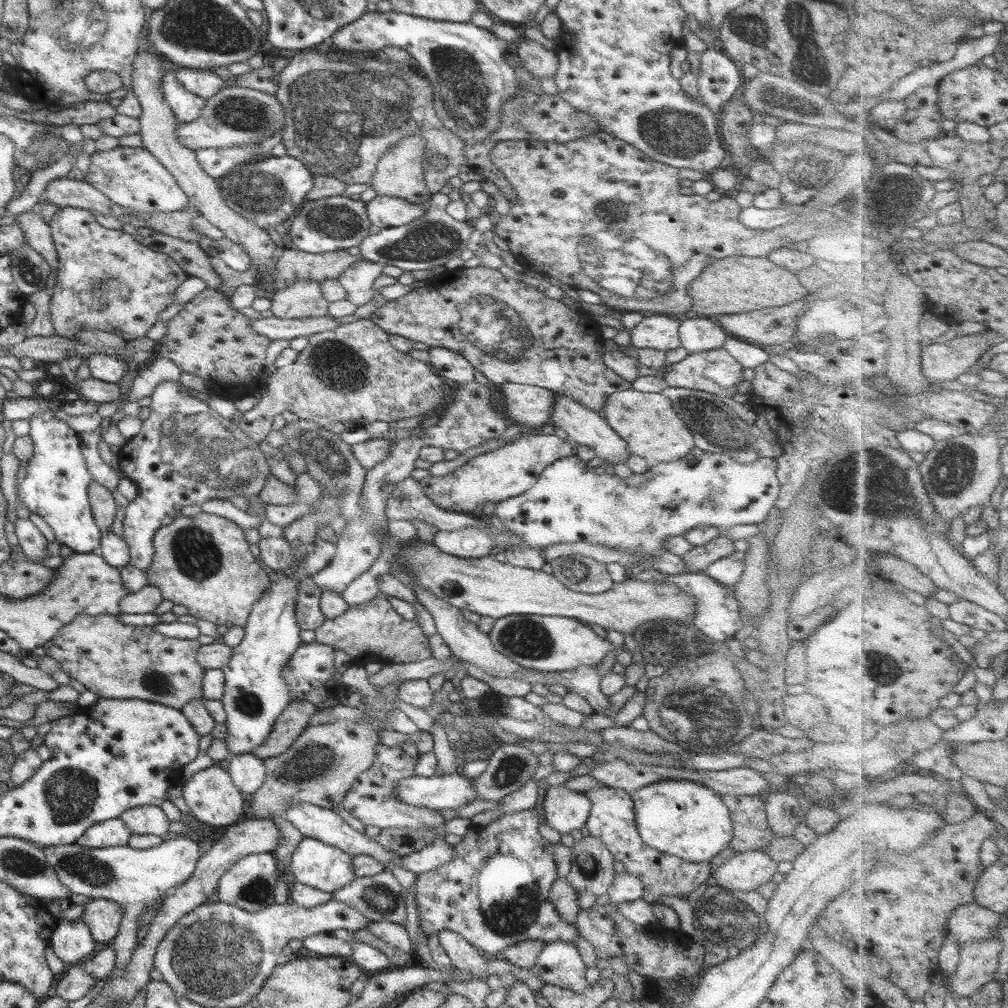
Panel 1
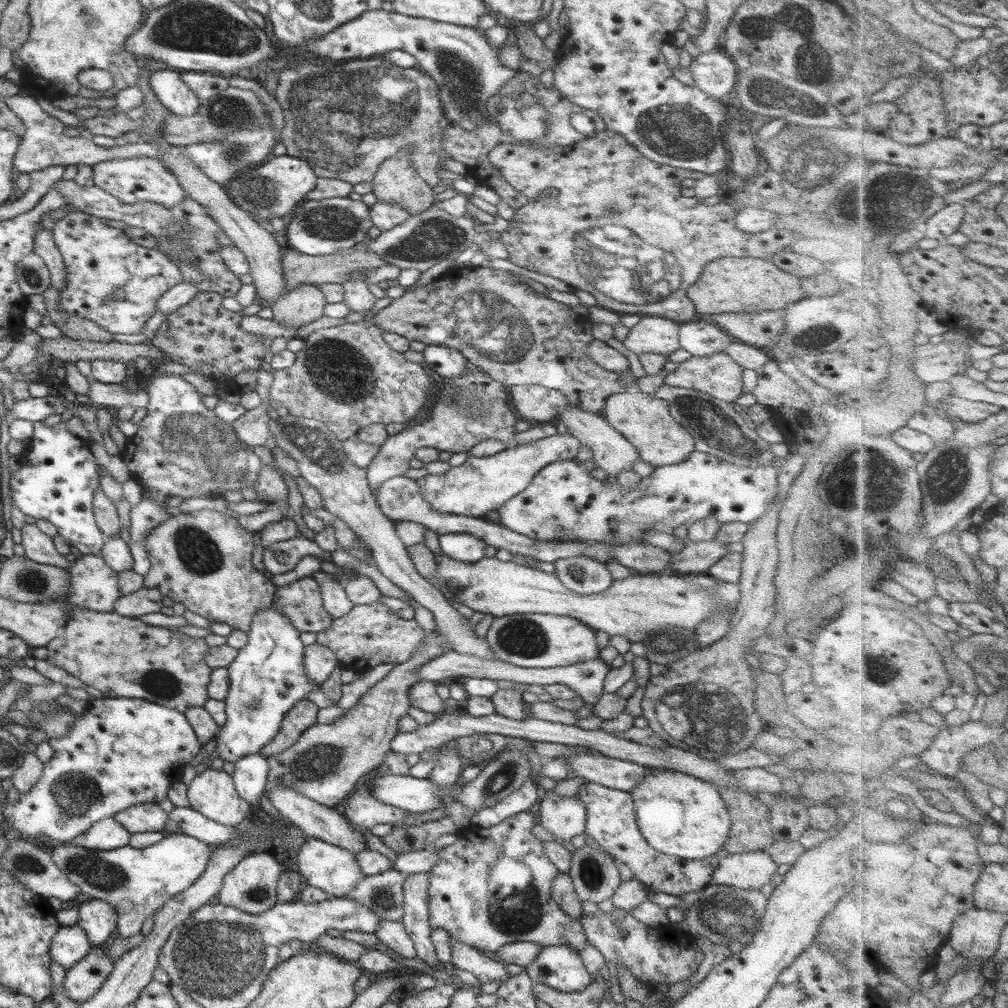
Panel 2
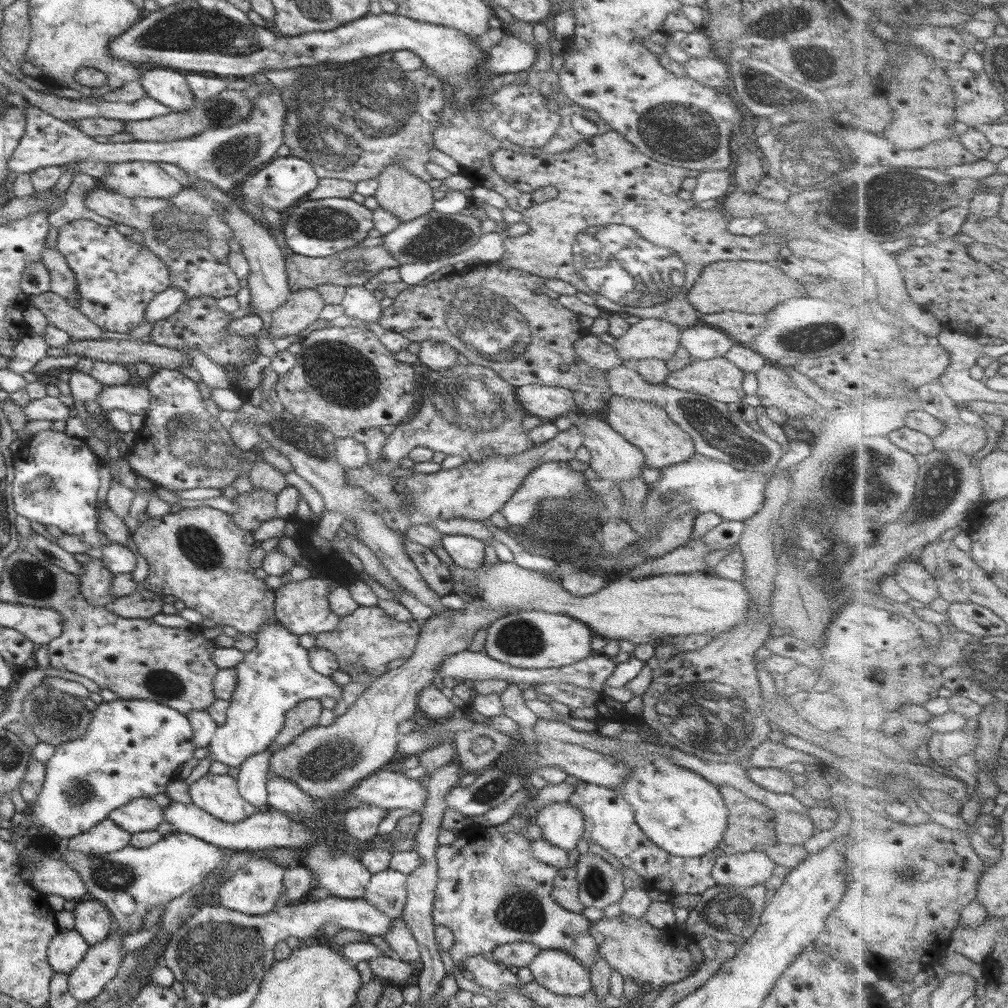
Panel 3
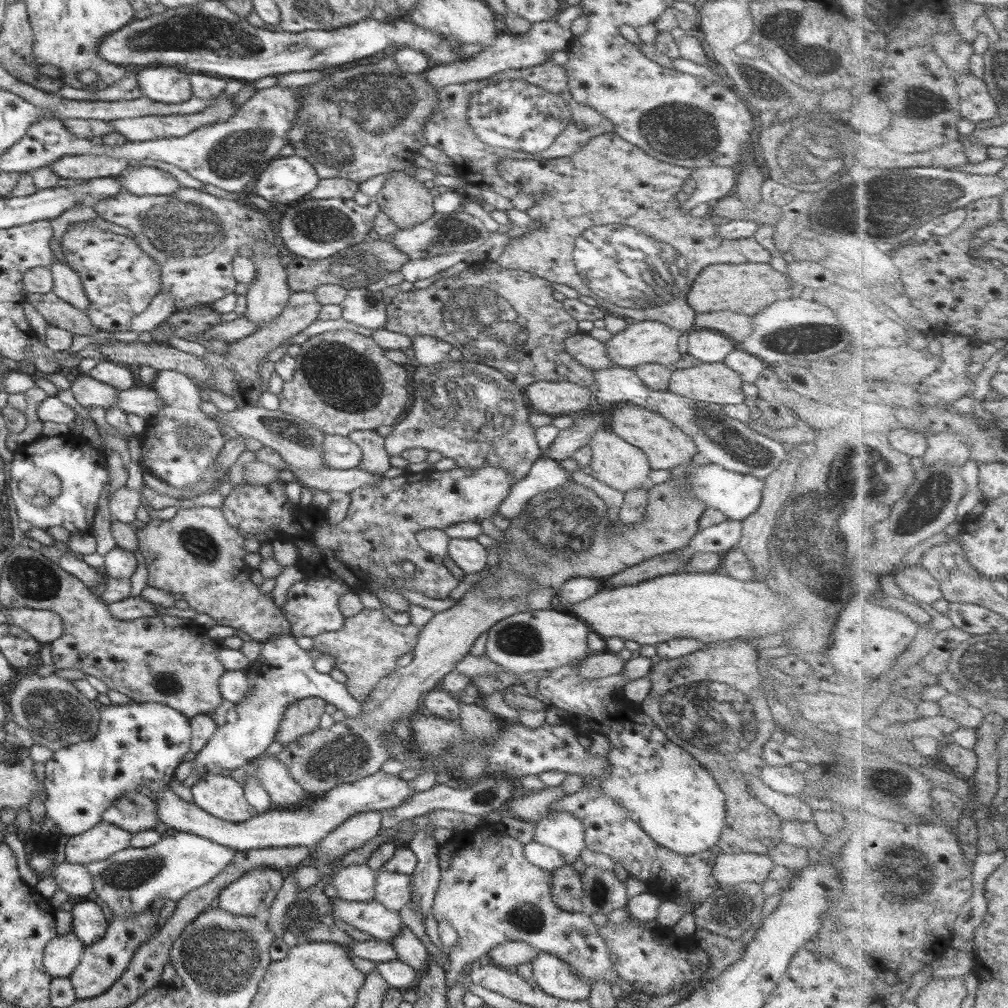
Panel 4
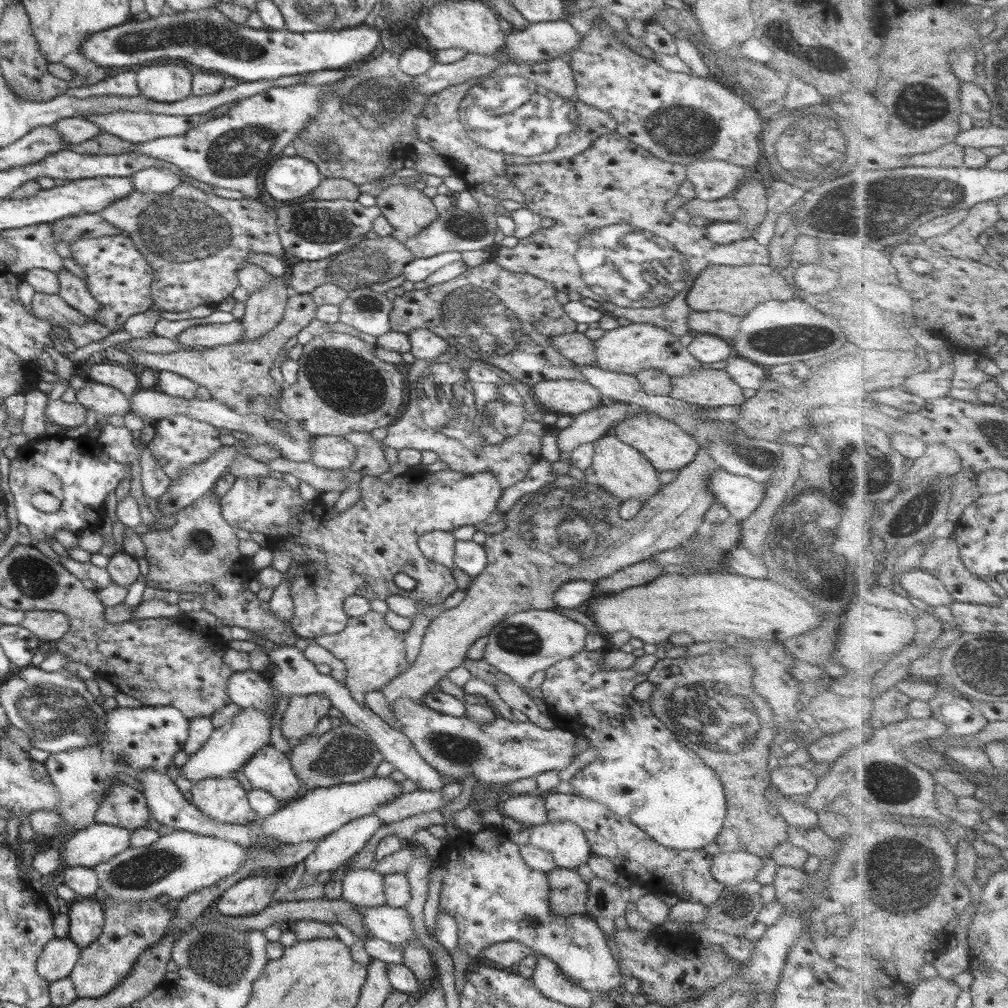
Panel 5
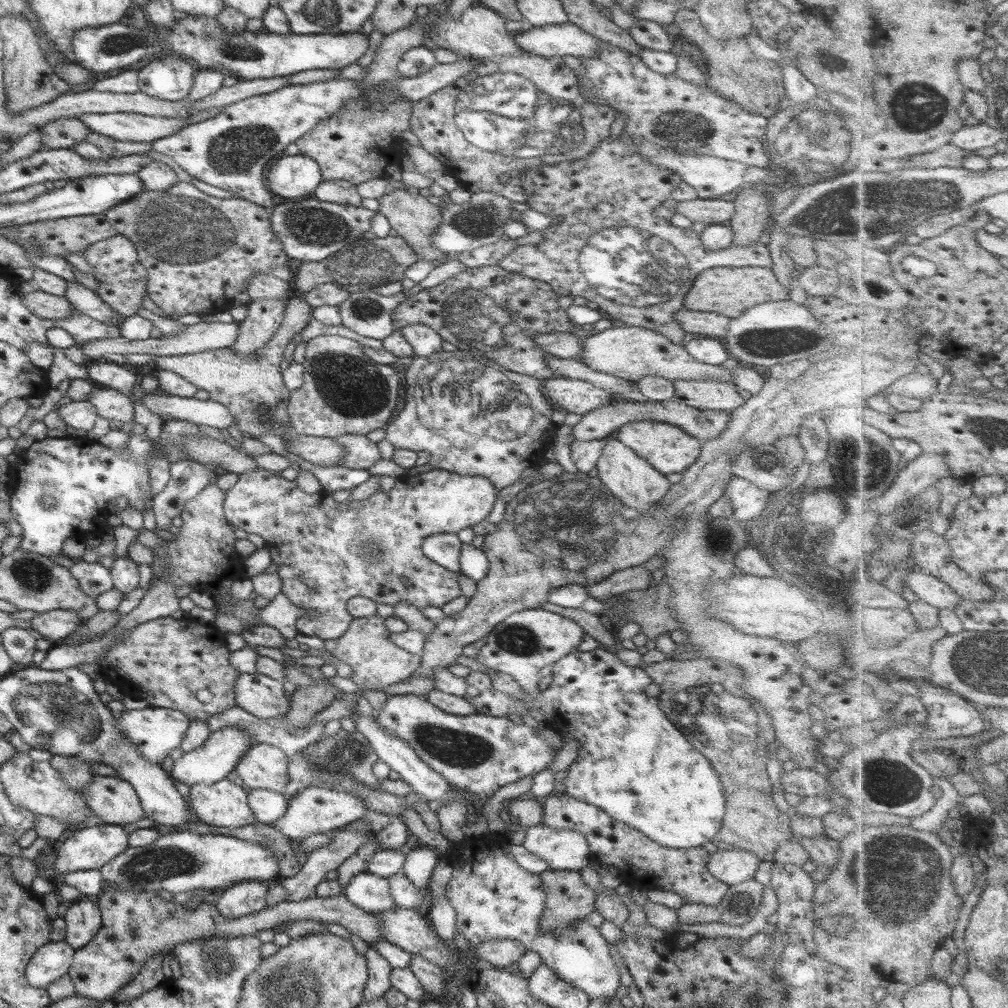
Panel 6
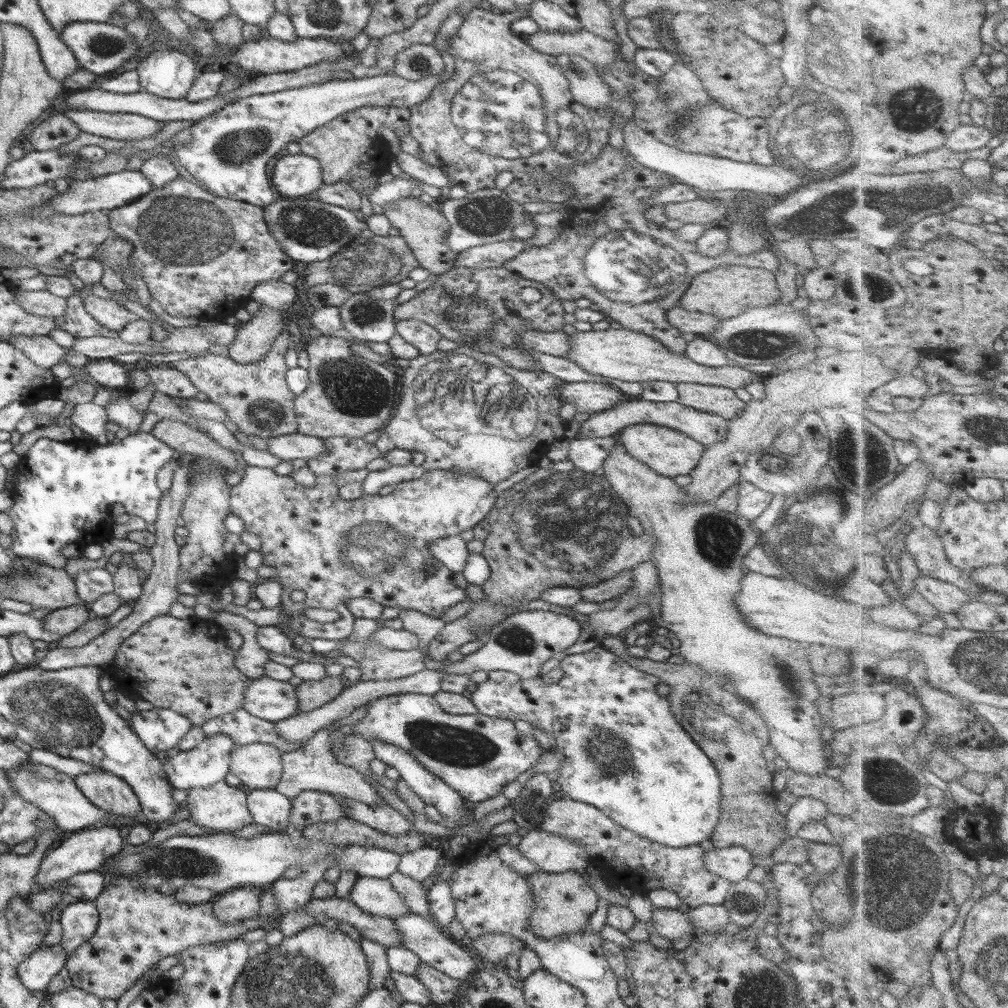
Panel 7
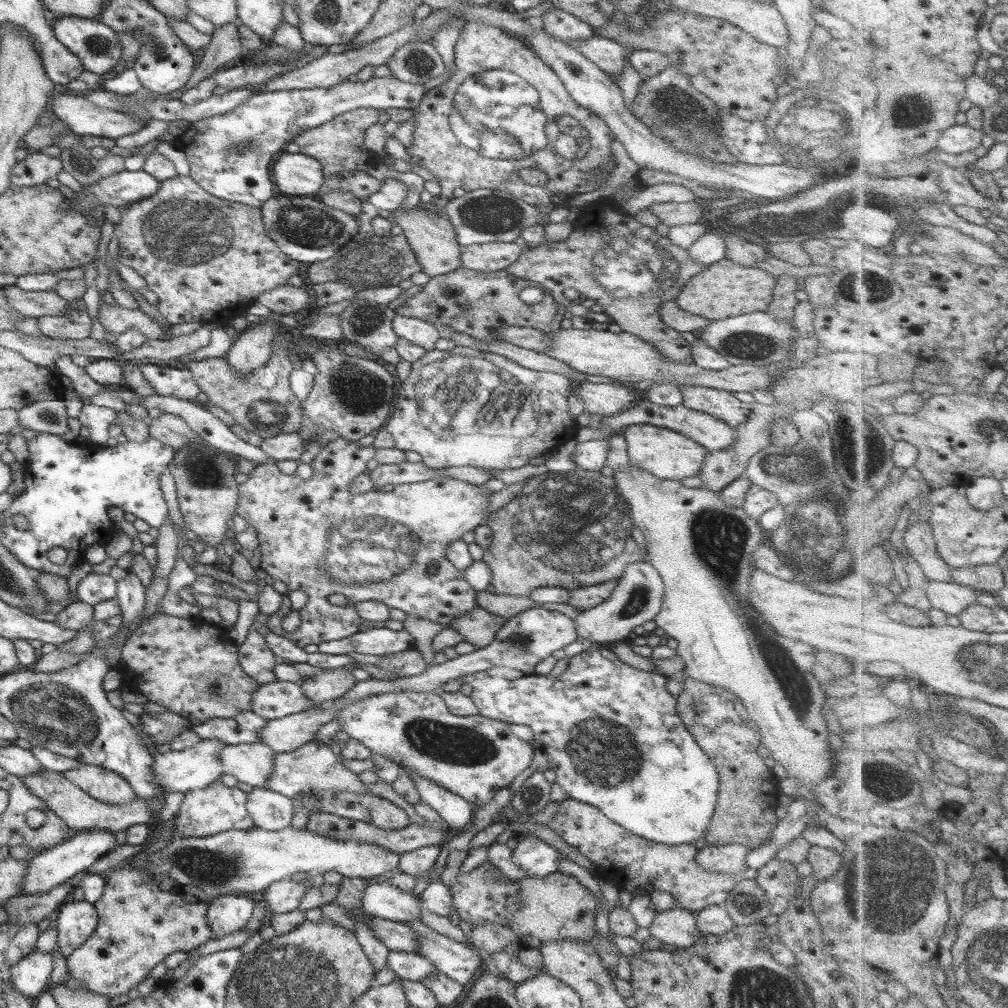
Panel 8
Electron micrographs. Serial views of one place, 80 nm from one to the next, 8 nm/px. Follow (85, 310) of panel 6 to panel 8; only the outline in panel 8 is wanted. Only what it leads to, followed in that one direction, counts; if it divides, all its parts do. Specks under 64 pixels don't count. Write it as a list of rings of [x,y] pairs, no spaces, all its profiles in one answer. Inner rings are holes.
[[[100,302],[97,308],[97,321],[103,327],[103,331],[117,336],[127,330],[137,330],[147,340],[164,340],[166,334],[170,334],[170,326],[160,326],[151,318],[148,318],[138,309],[127,310],[117,306],[110,306]]]

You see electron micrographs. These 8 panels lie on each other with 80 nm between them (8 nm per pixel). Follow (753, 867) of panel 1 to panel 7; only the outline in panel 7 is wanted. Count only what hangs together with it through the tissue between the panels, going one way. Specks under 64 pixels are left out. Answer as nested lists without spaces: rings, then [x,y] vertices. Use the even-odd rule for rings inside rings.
[[[742,847],[713,848],[703,854],[704,868],[731,884],[745,879],[756,863],[755,858]]]

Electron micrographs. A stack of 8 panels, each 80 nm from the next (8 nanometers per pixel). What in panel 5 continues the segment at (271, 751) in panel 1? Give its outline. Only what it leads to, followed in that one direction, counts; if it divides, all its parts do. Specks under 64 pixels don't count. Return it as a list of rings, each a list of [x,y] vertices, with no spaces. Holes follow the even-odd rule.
[[[318,692],[291,696],[284,703],[286,708],[281,716],[279,728],[282,738],[290,743],[314,731],[315,725],[327,716],[327,710],[331,707],[327,697]]]

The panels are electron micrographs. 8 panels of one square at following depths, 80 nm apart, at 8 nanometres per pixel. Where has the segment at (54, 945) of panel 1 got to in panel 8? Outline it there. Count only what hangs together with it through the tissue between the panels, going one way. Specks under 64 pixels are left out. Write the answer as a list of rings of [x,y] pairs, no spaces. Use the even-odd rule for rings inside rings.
[[[34,950],[10,968],[12,987],[22,995],[36,997],[48,988],[53,963],[54,956],[51,951]]]

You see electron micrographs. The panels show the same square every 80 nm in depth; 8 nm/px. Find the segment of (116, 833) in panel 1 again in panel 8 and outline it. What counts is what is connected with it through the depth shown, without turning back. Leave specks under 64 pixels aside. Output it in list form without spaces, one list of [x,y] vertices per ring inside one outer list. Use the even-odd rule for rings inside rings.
[[[88,830],[75,834],[67,841],[61,841],[59,844],[43,850],[39,855],[35,855],[29,861],[23,863],[26,874],[22,878],[20,894],[34,895],[47,892],[68,878],[89,869],[95,861],[107,855],[113,848],[115,848],[115,837],[111,832]]]

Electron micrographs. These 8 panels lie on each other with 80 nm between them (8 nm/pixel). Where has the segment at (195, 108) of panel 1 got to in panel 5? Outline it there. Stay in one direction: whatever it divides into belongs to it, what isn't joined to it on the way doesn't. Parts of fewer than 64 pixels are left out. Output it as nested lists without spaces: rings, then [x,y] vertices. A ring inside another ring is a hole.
[[[164,63],[135,69],[136,85],[154,102],[178,102],[190,95],[192,74],[183,66]]]

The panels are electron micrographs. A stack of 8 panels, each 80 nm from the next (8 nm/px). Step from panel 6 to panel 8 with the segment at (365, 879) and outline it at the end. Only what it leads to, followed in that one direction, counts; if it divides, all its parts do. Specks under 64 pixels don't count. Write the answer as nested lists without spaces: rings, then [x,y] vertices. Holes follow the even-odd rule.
[[[388,881],[365,883],[358,904],[371,917],[403,924],[419,920],[413,895],[397,890]]]

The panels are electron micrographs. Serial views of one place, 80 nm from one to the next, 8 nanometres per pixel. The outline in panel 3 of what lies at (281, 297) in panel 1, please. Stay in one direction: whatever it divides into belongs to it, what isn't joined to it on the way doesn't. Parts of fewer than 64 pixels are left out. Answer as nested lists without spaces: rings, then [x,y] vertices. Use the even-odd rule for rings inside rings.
[[[316,289],[290,291],[287,302],[271,312],[270,340],[297,335],[319,319],[324,303]]]

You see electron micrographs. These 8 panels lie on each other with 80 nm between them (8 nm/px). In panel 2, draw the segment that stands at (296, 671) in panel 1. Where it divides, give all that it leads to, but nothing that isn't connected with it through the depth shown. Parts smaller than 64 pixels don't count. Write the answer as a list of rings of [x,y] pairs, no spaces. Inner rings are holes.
[[[313,643],[303,647],[302,667],[307,680],[317,682],[319,685],[337,665],[334,652],[326,646]]]

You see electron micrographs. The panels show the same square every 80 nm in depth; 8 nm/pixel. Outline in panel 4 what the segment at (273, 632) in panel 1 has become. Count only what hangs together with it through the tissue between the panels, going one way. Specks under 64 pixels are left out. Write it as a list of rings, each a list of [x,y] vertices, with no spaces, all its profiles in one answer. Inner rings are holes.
[[[290,634],[271,635],[262,641],[258,659],[248,662],[243,668],[250,682],[248,695],[234,704],[226,714],[223,726],[218,727],[205,746],[198,750],[191,774],[203,770],[205,773],[216,772],[220,768],[235,770],[260,756],[273,742],[285,709],[302,698],[320,698],[337,710],[342,710],[347,718],[358,717],[361,703],[346,691],[343,683],[316,671],[313,663],[307,650],[301,649]]]

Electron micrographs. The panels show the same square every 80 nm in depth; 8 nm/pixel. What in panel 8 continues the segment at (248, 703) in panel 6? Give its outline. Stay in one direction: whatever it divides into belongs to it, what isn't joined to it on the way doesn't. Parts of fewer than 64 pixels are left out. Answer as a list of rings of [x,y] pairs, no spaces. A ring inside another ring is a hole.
[[[292,682],[258,684],[250,696],[250,711],[266,721],[318,706],[319,704],[312,704],[303,696],[299,684]]]

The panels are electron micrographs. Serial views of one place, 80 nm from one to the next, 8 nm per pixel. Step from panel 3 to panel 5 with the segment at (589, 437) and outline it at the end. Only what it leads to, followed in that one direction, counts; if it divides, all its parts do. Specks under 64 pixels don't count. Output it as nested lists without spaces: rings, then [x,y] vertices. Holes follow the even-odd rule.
[[[603,435],[593,443],[593,458],[590,464],[593,470],[592,480],[621,500],[633,498],[644,502],[647,497],[654,495],[660,489],[660,482],[656,479],[656,471],[649,462],[635,448],[623,444],[615,435]]]

